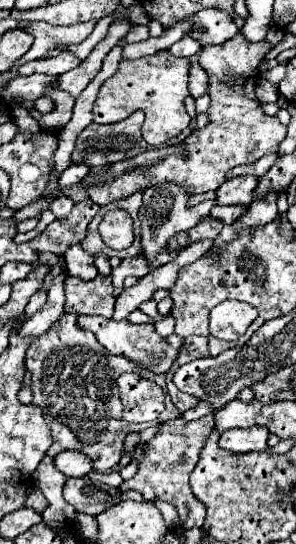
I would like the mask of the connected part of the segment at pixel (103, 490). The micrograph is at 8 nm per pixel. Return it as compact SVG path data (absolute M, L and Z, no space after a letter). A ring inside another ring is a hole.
M88 476L84 478L68 478L64 484L64 498L82 514L98 516L106 508L112 508L116 502L120 502L118 490L110 488L106 484L92 484ZM112 496L112 502L110 502Z

